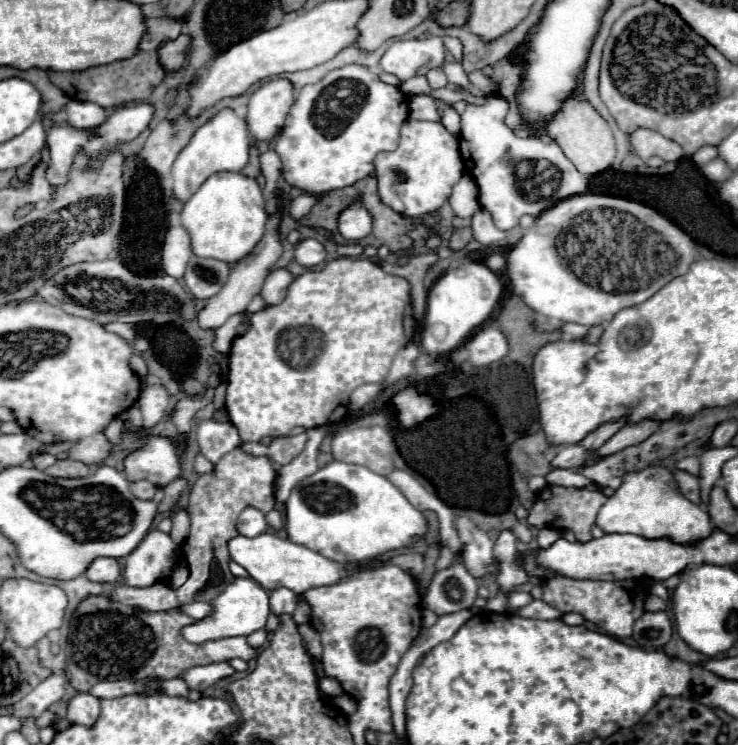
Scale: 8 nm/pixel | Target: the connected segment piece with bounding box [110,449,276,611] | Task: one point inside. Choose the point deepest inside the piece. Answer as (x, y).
(240, 481)

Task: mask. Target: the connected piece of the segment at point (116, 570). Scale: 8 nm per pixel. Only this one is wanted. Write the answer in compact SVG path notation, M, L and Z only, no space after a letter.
M100 557L96 559L84 573L90 581L96 581L96 583L108 583L108 585L114 585L122 579L122 573L120 573L120 563L116 559L110 559L110 557Z

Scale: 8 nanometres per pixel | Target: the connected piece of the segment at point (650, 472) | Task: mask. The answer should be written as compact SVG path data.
M654 465L640 473L624 475L620 489L600 507L596 525L604 533L638 533L640 537L666 537L678 545L696 545L714 531L710 515L680 491L670 469Z

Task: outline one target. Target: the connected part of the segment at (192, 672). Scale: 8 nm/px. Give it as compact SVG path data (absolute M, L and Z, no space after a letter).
M218 661L218 663L210 663L210 665L200 665L194 669L188 669L182 679L186 679L190 689L198 689L204 691L208 687L212 687L216 681L234 675L236 671L226 663L226 661Z

